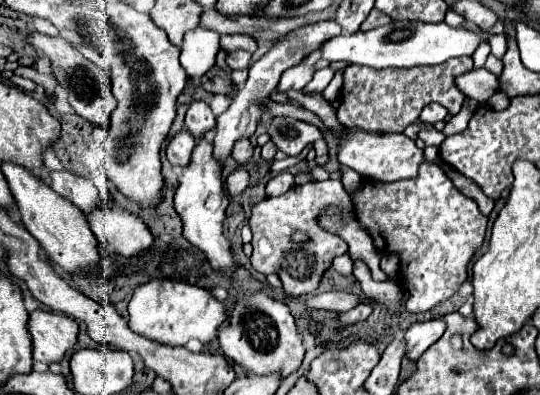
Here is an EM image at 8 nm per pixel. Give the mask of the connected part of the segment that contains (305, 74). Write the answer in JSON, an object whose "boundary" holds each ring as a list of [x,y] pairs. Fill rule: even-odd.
{"boundary":[[[320,51],[312,53],[312,57],[308,57],[308,61],[302,61],[296,67],[290,67],[282,73],[282,79],[276,87],[278,93],[288,93],[288,91],[300,91],[314,75],[314,63],[320,59]]]}

